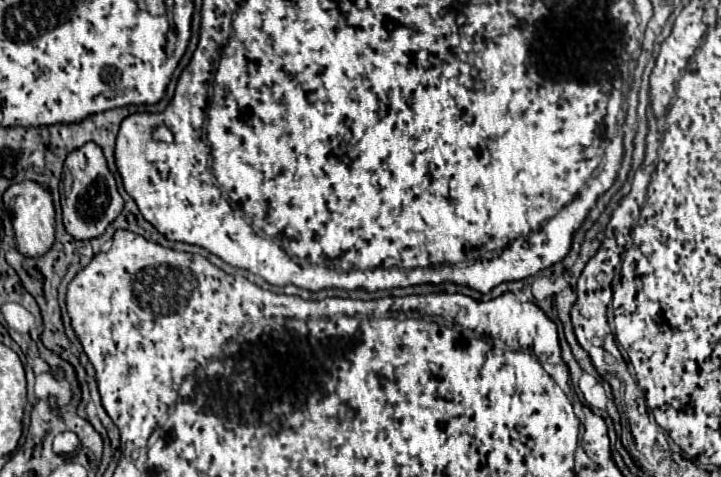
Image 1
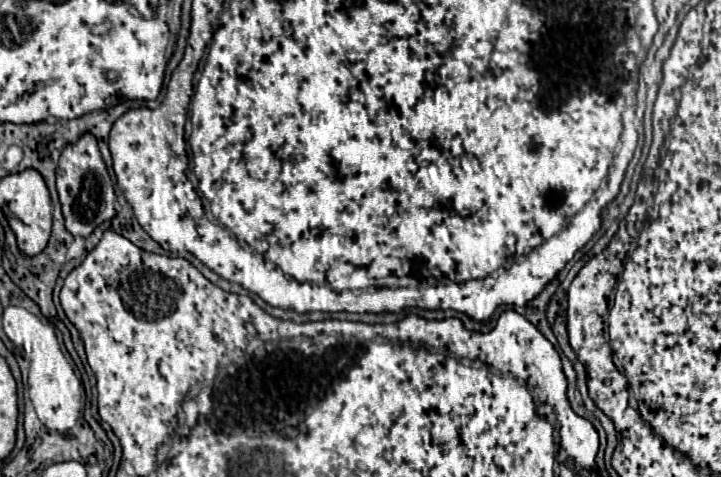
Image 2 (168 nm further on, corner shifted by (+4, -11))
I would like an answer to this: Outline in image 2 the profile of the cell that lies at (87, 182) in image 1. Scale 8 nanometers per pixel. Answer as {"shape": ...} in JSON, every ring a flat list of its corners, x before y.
{"shape":[[86,134,76,144,68,144,64,148,56,168,56,186,58,186,58,196,62,204,62,214,66,220,66,230,72,236,88,238,102,222,112,220,116,216,114,188,94,136]]}

